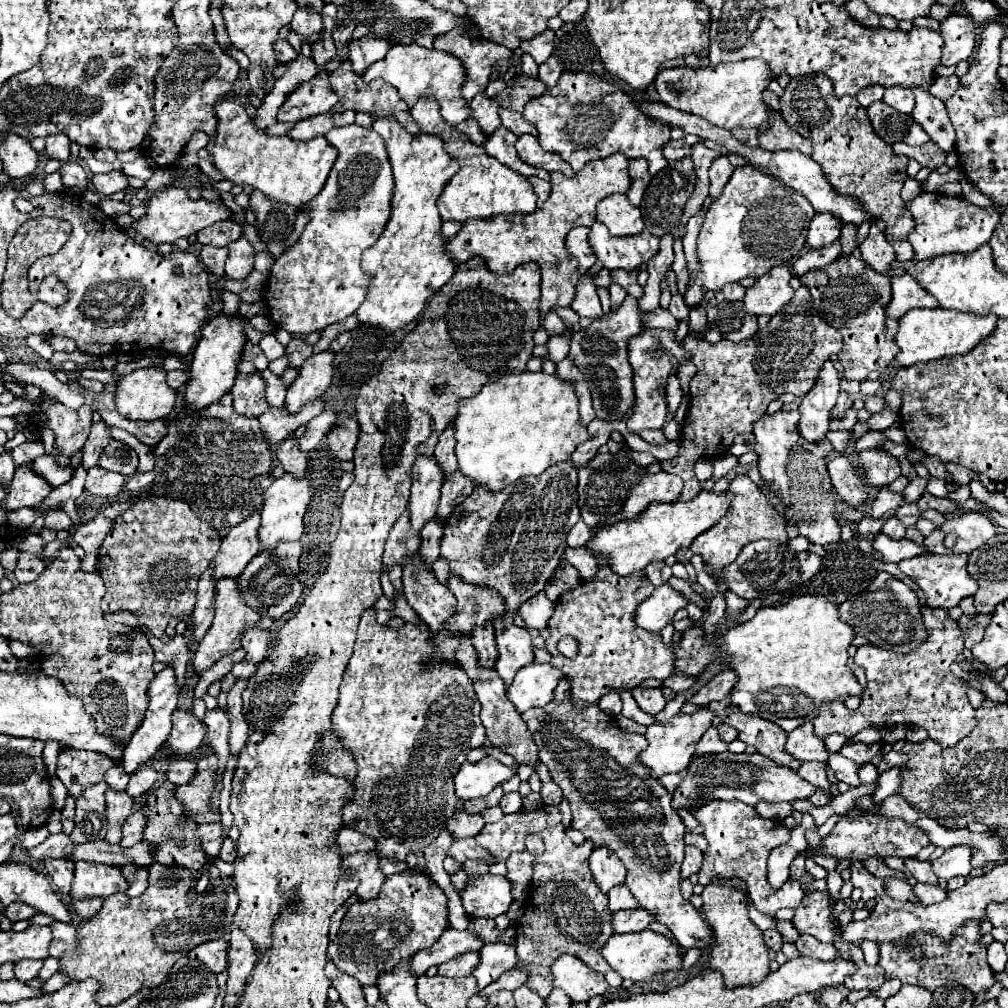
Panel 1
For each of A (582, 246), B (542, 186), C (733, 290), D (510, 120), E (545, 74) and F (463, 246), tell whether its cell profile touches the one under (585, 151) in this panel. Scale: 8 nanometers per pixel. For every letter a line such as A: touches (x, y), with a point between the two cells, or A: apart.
A: apart
B: apart
C: apart
D: touches (527, 120)
E: touches (556, 83)
F: touches (603, 158)

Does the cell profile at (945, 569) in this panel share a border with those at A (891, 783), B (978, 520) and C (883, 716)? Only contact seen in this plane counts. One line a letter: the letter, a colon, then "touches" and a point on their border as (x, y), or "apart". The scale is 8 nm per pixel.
A: apart
B: touches (960, 553)
C: touches (936, 607)

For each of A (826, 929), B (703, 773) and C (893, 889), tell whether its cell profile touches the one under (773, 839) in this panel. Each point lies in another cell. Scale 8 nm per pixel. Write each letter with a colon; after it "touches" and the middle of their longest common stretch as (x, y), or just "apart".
A: touches (800, 902)
B: touches (722, 799)
C: apart

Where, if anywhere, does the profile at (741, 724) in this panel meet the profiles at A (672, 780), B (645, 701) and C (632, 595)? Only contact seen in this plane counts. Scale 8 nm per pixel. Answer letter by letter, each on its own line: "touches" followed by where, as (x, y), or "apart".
A: apart
B: apart
C: apart

